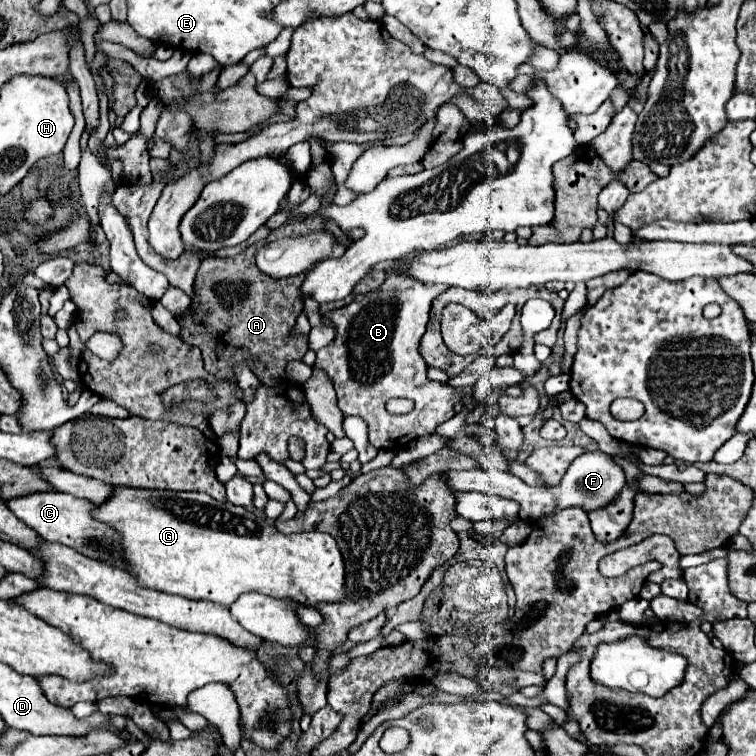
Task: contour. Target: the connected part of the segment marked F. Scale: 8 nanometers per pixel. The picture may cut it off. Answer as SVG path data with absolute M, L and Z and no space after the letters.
M594 451L594 453L582 453L580 457L576 457L568 471L564 473L562 481L554 487L530 487L526 485L522 479L518 479L516 475L510 475L506 471L488 471L488 469L470 469L470 471L448 471L446 479L450 481L450 487L454 491L478 491L478 493L486 493L486 495L500 495L506 499L512 499L520 505L520 519L522 521L540 521L546 519L562 509L570 509L570 507L580 507L586 513L596 511L596 509L604 509L606 505L610 505L620 491L626 485L624 479L624 471L620 465L614 463L614 459L602 451Z

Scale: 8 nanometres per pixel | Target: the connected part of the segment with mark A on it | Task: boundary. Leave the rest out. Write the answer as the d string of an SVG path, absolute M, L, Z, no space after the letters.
M312 215L306 219L280 225L268 235L266 241L252 245L234 257L202 259L194 283L194 291L200 299L200 305L196 309L190 307L190 317L186 317L186 321L180 321L182 325L180 337L184 343L192 343L200 347L202 359L210 373L226 379L234 379L232 365L236 361L246 363L252 357L258 363L252 363L250 367L260 377L261 384L274 385L286 377L284 367L288 361L302 359L306 355L308 337L296 337L296 339L290 337L296 317L304 307L298 293L304 275L288 277L282 281L266 277L264 273L258 273L258 267L254 265L254 253L258 247L274 239L288 237L288 235L306 235L322 227L324 221L318 215Z

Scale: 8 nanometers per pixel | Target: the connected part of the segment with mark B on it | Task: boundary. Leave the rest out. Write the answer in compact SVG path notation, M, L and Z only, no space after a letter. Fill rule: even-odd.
M386 277L384 285L382 285L378 291L372 291L372 293L366 293L366 295L358 295L352 303L340 307L340 309L334 309L334 311L324 313L324 317L334 325L334 329L336 329L336 337L334 337L334 341L332 341L330 345L318 349L318 353L316 353L316 367L324 369L324 371L328 373L328 377L330 377L334 389L336 389L338 409L342 411L342 415L344 415L344 417L358 415L358 417L362 417L362 419L368 423L368 441L370 441L370 445L374 445L376 449L396 449L396 447L404 447L408 441L414 441L414 439L418 439L418 437L422 437L422 435L430 435L430 433L434 433L436 425L440 425L440 423L448 421L450 417L454 417L454 405L462 403L462 399L464 399L466 395L472 395L472 387L452 387L452 385L446 385L446 383L430 381L430 379L426 377L426 361L422 361L422 355L420 355L420 351L418 351L418 347L420 347L420 339L422 339L424 329L426 329L426 323L428 323L430 303L432 303L434 297L436 297L438 293L442 293L444 289L448 289L448 287L444 287L444 285L422 285L422 283L418 283L418 281L410 281L410 277ZM392 397L412 399L412 401L416 403L414 411L408 413L408 415L400 415L400 417L390 415L390 413L384 409L384 403L386 403L388 399L392 399Z

